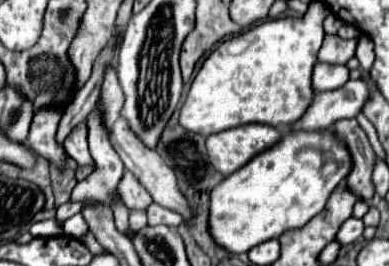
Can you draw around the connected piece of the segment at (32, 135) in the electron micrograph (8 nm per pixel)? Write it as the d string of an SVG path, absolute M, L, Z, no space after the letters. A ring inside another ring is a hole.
M37 111L31 123L31 131L29 131L29 147L33 151L37 151L39 155L43 155L45 159L49 159L55 165L63 165L65 163L65 151L61 145L57 145L55 141L55 131L59 125L59 111Z

